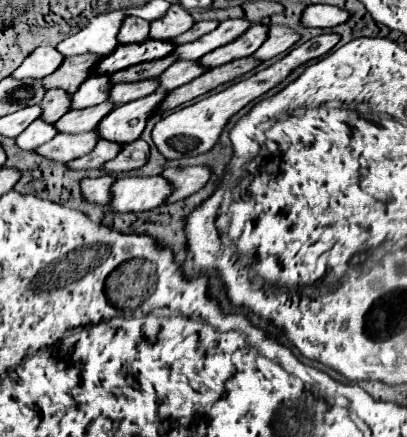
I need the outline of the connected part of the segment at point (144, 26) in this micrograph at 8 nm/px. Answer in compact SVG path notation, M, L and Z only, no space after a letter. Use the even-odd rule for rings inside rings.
M128 16L120 28L118 34L118 42L120 44L130 44L130 42L144 42L148 38L148 28L150 22L136 18L136 16Z

